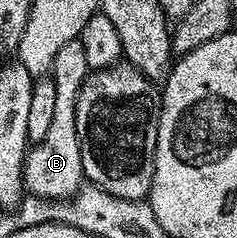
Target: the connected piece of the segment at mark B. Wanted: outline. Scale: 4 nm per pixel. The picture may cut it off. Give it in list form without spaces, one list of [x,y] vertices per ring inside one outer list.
[[[79,38],[66,42],[59,49],[59,54],[55,54],[51,69],[56,91],[55,118],[51,121],[51,130],[47,130],[42,140],[36,141],[25,153],[25,191],[30,196],[37,196],[40,200],[68,200],[83,186],[81,151],[75,130],[75,106],[79,90],[90,71],[83,42]]]

